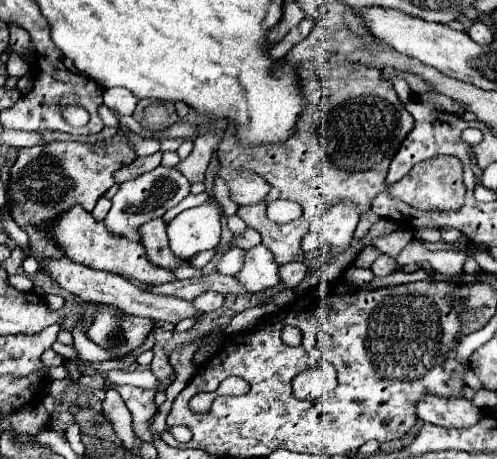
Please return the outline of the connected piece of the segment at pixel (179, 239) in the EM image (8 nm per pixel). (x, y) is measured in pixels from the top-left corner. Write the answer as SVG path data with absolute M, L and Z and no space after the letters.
M208 200L202 206L184 210L168 224L170 250L182 262L190 262L202 250L212 250L220 242L220 204Z

